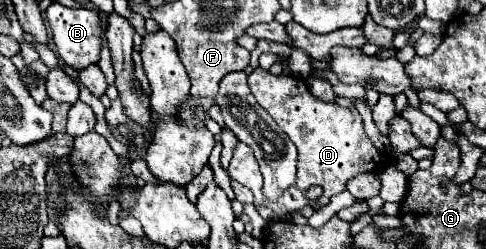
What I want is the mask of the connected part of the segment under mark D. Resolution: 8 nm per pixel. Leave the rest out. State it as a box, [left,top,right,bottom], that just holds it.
[227,67,391,217]

